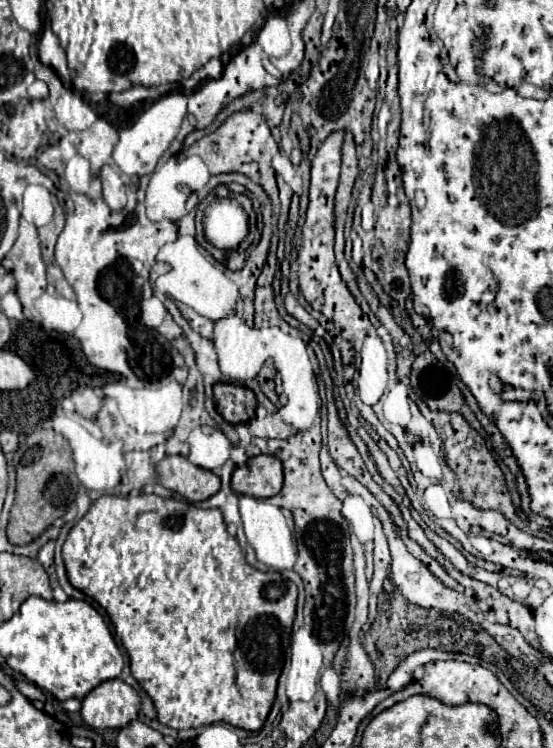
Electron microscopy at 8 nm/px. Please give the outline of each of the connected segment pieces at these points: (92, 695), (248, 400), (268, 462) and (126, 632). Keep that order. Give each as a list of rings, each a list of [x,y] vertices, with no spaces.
[[[122,679],[104,681],[82,699],[82,719],[96,729],[128,727],[140,713],[140,695]]]
[[[218,383],[214,385],[216,409],[228,423],[246,423],[254,417],[256,397],[248,387]]]
[[[274,455],[250,457],[232,473],[232,489],[256,499],[268,499],[280,493],[284,483],[282,461]]]
[[[146,493],[128,495],[128,497],[102,495],[92,503],[88,513],[70,529],[68,539],[62,547],[62,555],[64,555],[66,575],[72,587],[92,597],[96,603],[100,603],[102,609],[106,609],[114,625],[116,637],[122,641],[122,645],[130,655],[132,675],[142,685],[142,689],[152,697],[160,723],[174,729],[190,729],[190,727],[202,727],[202,725],[224,721],[248,731],[256,731],[264,725],[272,709],[276,697],[276,681],[284,665],[286,639],[282,637],[290,637],[292,633],[292,621],[296,615],[296,585],[290,579],[284,579],[278,571],[260,573],[258,569],[250,567],[246,563],[244,551],[238,545],[238,541],[226,533],[226,523],[220,509],[200,509],[194,507],[192,503],[178,501],[174,497],[158,497]]]

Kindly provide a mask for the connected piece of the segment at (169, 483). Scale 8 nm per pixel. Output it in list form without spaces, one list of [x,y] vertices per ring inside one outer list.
[[[182,455],[166,457],[158,463],[158,479],[166,489],[172,489],[188,501],[204,501],[220,491],[220,477],[190,463]]]

